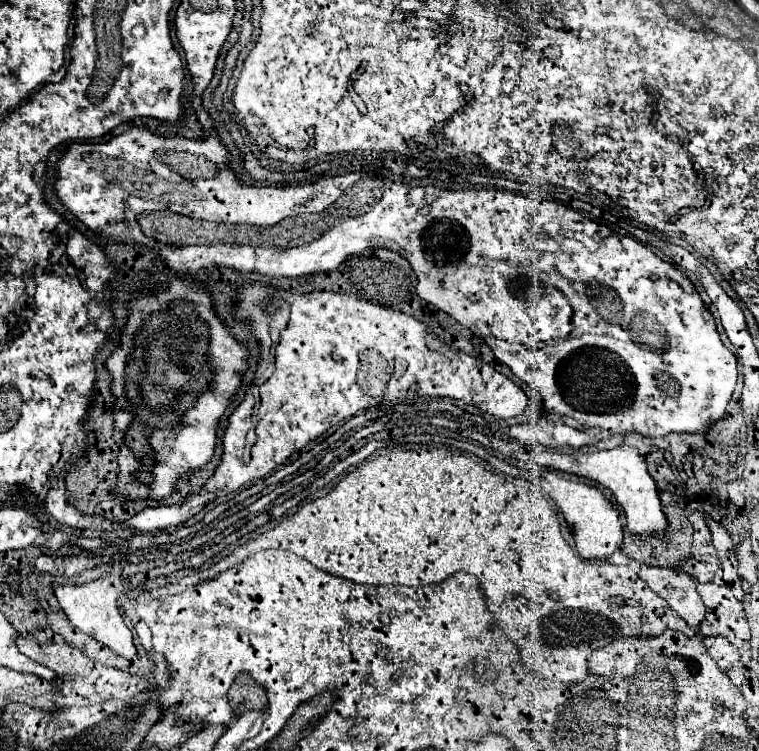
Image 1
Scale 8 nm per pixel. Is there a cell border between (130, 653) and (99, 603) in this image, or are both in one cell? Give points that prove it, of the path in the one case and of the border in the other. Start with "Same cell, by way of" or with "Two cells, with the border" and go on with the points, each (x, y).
Same cell, by way of (107, 631)

